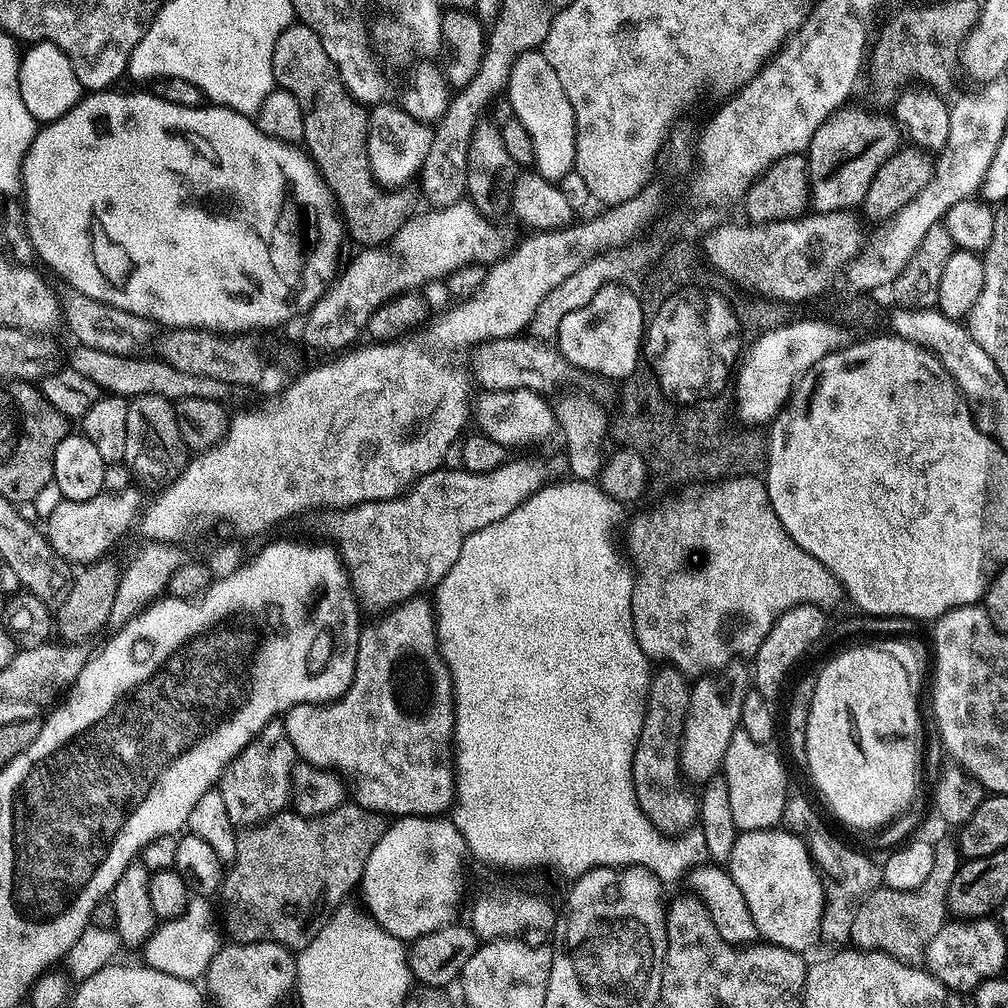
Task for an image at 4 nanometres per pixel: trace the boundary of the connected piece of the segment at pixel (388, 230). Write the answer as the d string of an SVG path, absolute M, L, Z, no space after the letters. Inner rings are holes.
M293 22L293 24L286 30L282 30L282 34L278 34L278 42L274 42L274 58L272 59L272 79L279 87L284 88L290 94L294 94L294 98L298 98L298 106L304 112L304 138L303 143L306 145L308 154L316 162L316 167L319 168L320 173L323 174L325 182L328 184L328 188L331 189L336 195L338 207L344 217L346 225L346 232L349 237L352 236L360 243L361 249L375 248L377 246L387 245L388 241L396 235L396 231L404 225L407 220L413 215L414 209L412 209L412 196L408 192L392 192L396 190L389 190L387 187L381 185L380 181L373 178L372 167L368 161L368 114L369 109L365 107L359 100L348 92L348 87L344 84L342 78L334 62L330 60L330 54L326 54L326 50L322 50L322 42L318 38L318 34L314 34L314 30L310 30L310 26L301 24L299 22Z

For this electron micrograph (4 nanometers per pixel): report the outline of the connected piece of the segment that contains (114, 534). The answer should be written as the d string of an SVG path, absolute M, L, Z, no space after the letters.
M130 486L121 492L99 492L94 498L86 502L74 502L73 500L61 499L58 506L54 506L54 514L46 517L46 535L50 546L62 559L71 562L76 566L87 566L103 557L116 544L116 539L133 524L138 516L138 509L141 507L140 496L135 492L135 487Z

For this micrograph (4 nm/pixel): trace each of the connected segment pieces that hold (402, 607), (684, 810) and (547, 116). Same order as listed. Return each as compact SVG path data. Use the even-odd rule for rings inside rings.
M413 598L405 604L398 604L395 608L383 613L373 624L365 623L360 629L361 656L356 659L356 677L348 688L348 693L331 704L296 704L283 713L282 719L286 726L286 734L294 746L297 757L303 763L313 764L319 768L327 768L341 777L350 793L351 799L368 808L371 812L379 812L388 818L401 816L438 816L447 813L454 803L455 781L454 764L450 759L450 741L452 739L452 679L446 662L440 653L436 641L436 617L431 603L424 598Z
M671 666L661 667L661 672L653 671L651 673L649 682L648 682L648 702L644 709L644 721L642 722L642 730L638 734L638 742L636 743L636 749L632 755L632 786L634 794L638 798L638 806L640 807L640 813L646 818L650 818L650 822L654 827L657 828L659 832L665 834L680 834L684 831L687 831L698 818L698 800L695 795L692 796L687 792L689 789L687 787L680 788L682 785L682 777L680 774L680 743L682 742L682 730L684 729L684 723L686 722L686 710L688 709L688 694L690 691L689 681L686 679L683 672L673 668Z
M543 51L521 53L510 70L506 95L512 103L512 114L529 134L534 146L534 168L542 178L553 182L564 182L573 171L576 162L576 119L574 106L554 74L554 66L546 62Z

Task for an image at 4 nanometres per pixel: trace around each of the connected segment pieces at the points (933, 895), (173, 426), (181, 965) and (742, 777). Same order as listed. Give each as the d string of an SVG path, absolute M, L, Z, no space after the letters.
M937 839L934 844L934 870L930 870L926 882L922 882L922 886L914 890L894 890L883 886L873 890L858 906L858 914L854 914L854 926L850 926L851 943L857 949L866 952L884 952L887 956L893 956L895 960L900 960L904 964L919 965L934 934L938 934L938 930L942 930L942 926L949 919L948 891L950 882L954 882L954 874L960 869L961 863L959 847L953 841L951 844L948 840Z
M142 394L128 400L124 458L133 477L144 484L167 486L180 477L190 459L190 452L184 447L184 439L178 430L175 403L167 395Z
M193 895L181 916L176 920L163 921L143 947L145 963L172 977L193 982L201 979L207 973L214 954L222 946L222 928L218 923L217 909L216 912L212 909L212 903L211 899Z
M738 730L726 746L726 758L722 775L726 778L726 790L730 790L730 810L734 813L734 826L740 832L757 832L776 828L790 794L788 772L780 756L767 744L754 742L750 734Z

